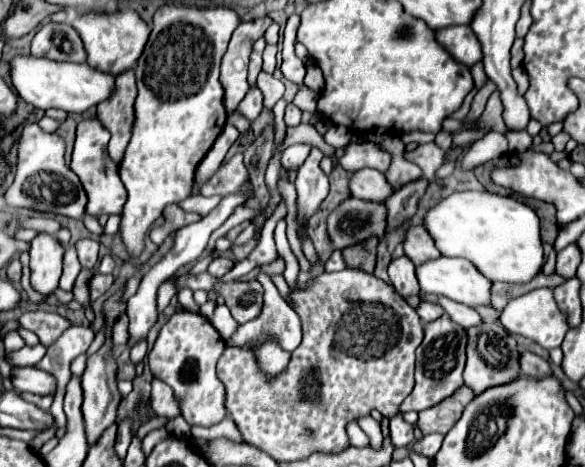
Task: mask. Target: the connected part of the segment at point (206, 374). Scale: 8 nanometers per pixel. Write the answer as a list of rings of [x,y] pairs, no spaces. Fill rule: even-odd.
[[[180,310],[162,326],[148,354],[152,374],[172,386],[176,398],[180,398],[180,414],[190,426],[214,426],[228,414],[224,406],[224,382],[216,374],[216,362],[224,350],[226,344],[204,316]]]

